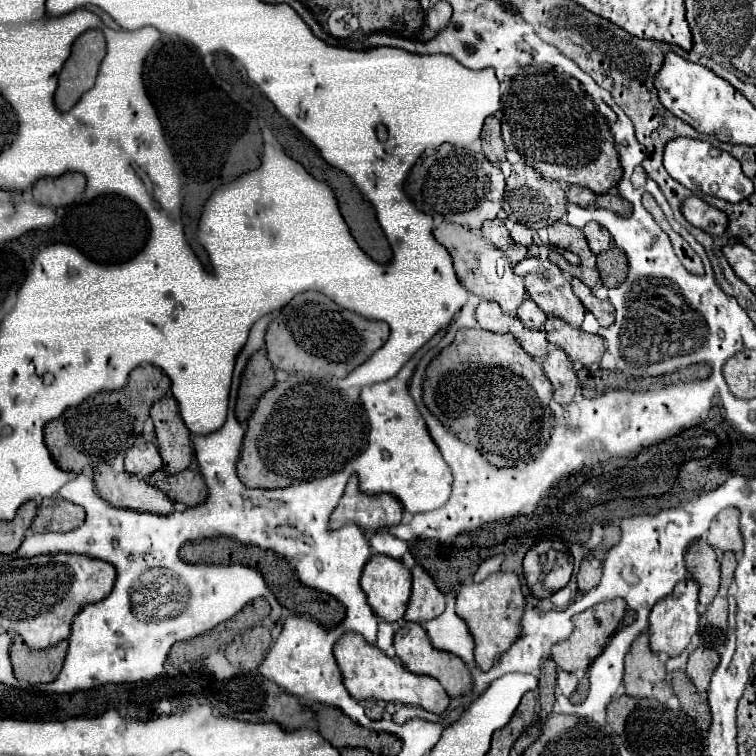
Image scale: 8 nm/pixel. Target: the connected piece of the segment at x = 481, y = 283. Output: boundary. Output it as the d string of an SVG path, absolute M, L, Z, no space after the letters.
M441 223L433 231L433 235L453 255L455 273L457 273L461 285L469 293L479 295L479 297L483 297L487 301L499 303L505 313L515 313L519 309L519 305L525 299L525 285L513 273L513 269L511 269L507 257L503 255L503 251L499 251L497 247L493 247L487 239L483 239L479 233L471 231L469 227L455 225L455 223Z

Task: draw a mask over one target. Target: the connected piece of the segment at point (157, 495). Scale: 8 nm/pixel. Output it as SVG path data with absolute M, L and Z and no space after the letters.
M99 463L93 471L97 493L115 507L139 509L157 515L167 515L173 511L173 501L149 485L145 479L131 473L115 473L109 463Z

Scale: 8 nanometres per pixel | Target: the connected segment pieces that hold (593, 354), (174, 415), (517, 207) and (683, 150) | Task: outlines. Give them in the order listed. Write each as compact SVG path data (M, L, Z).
M549 317L545 323L549 343L561 347L573 361L581 365L595 365L605 353L605 341L601 335L589 335L583 329L575 329L563 319Z
M167 395L151 407L151 419L155 423L155 439L159 445L159 453L163 457L165 473L185 471L193 461L191 433L185 427L179 405L175 397Z
M525 163L513 165L513 173L507 177L507 189L505 189L505 199L503 199L503 209L511 215L513 221L525 223L531 229L541 229L565 217L565 201L567 197L559 181L543 179L539 171L527 167Z
M679 137L679 139L673 139L667 143L663 165L675 181L685 185L693 193L697 193L697 189L699 189L705 195L713 195L713 197L719 197L729 203L741 203L749 195L753 195L753 183L741 171L741 163L725 151L721 151L719 157L713 157L709 151L711 151L711 145L705 141Z

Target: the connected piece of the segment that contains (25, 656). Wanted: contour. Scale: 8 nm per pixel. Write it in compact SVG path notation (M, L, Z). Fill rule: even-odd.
M15 635L13 645L9 649L15 677L25 679L29 683L53 681L61 671L65 651L67 651L67 641L61 641L45 651L33 651L23 643L19 635Z

